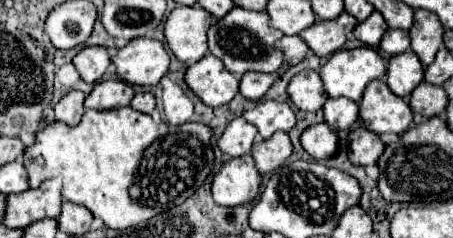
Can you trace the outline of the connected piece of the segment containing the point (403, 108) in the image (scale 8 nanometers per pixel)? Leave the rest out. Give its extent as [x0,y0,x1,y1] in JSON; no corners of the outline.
[360,80,412,134]

